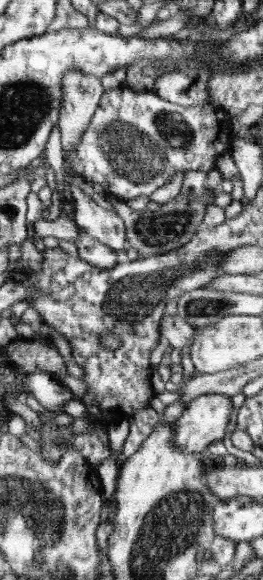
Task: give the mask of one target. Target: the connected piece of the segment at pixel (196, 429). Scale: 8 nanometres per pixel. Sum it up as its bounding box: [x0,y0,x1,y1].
[175,394,233,454]

